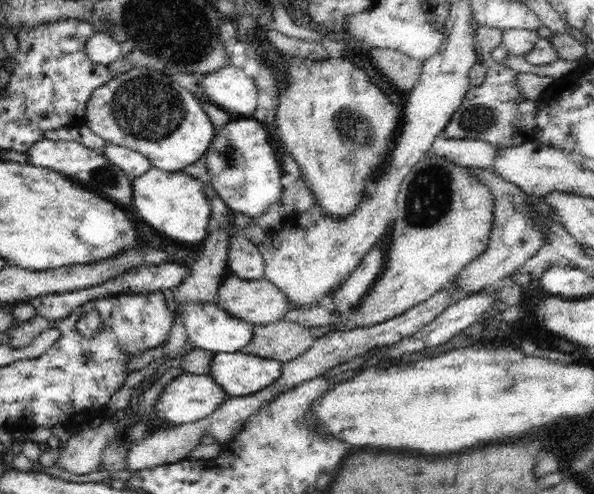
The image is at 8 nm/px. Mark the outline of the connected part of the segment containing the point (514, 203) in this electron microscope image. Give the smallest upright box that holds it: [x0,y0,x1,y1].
[450,167,560,296]

